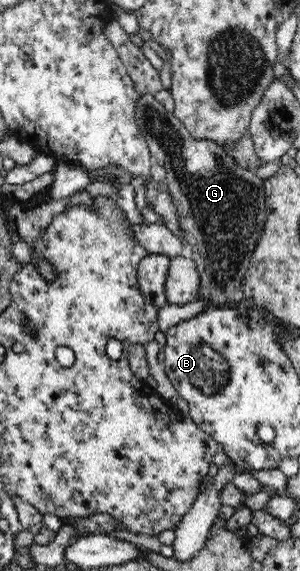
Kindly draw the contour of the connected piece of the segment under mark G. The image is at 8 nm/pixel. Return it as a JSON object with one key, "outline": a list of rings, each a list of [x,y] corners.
{"outline":[[[150,94],[140,96],[135,112],[138,128],[148,143],[153,159],[166,170],[168,192],[176,206],[183,237],[192,247],[193,261],[198,264],[200,298],[209,299],[216,307],[245,303],[242,280],[248,272],[254,248],[264,233],[268,219],[264,179],[257,175],[257,170],[236,164],[236,159],[226,152],[225,147],[214,141],[198,141],[192,137],[182,122],[172,112],[167,111],[154,96]]]}

